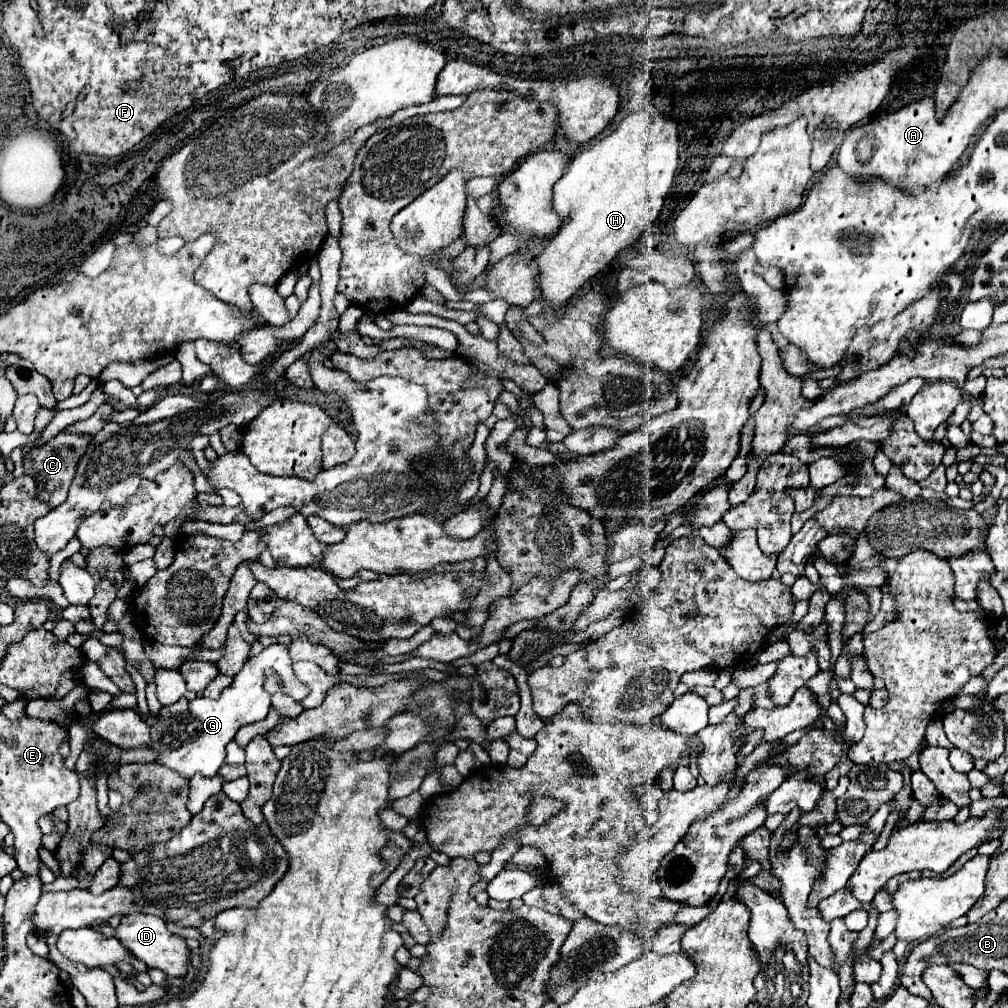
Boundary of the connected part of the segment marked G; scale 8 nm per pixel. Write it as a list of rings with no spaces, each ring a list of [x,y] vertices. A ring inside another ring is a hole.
[[[273,643],[265,647],[259,655],[251,657],[241,673],[235,675],[235,681],[229,689],[223,691],[223,695],[217,701],[197,697],[189,701],[189,713],[177,713],[169,717],[157,717],[157,721],[151,725],[153,741],[149,743],[149,749],[157,753],[157,763],[169,765],[171,769],[177,769],[181,777],[191,779],[195,773],[203,777],[213,777],[225,763],[225,747],[229,741],[233,741],[235,733],[249,723],[261,721],[269,713],[269,693],[265,691],[265,671],[273,669],[277,675],[281,675],[283,681],[283,693],[291,695],[293,699],[301,701],[307,697],[309,689],[293,675],[293,661],[289,657],[289,651],[281,643]]]

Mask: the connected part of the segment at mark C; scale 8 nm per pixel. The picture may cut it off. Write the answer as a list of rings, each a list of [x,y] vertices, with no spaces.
[[[59,433],[57,437],[53,437],[51,441],[47,441],[41,447],[35,447],[27,453],[27,457],[23,459],[23,467],[25,473],[29,473],[35,481],[37,481],[37,495],[41,497],[41,501],[45,501],[49,507],[57,507],[67,499],[67,491],[69,485],[75,477],[75,469],[77,463],[81,459],[81,455],[85,453],[87,445],[89,445],[91,437],[89,435],[69,435],[69,433]]]

